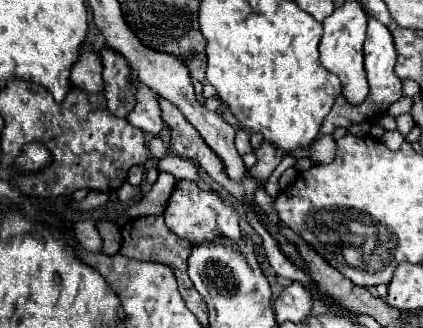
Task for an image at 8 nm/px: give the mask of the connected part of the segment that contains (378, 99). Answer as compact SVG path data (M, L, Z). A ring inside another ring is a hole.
M370 18L368 20L368 32L366 32L366 42L364 42L364 68L366 68L366 74L368 74L368 84L370 84L370 94L368 98L364 100L364 104L360 106L350 106L346 102L344 96L338 96L334 106L332 106L332 112L324 118L324 124L320 126L320 136L326 136L326 134L332 134L334 128L342 126L342 128L348 128L348 124L354 124L354 122L366 122L382 112L386 112L386 108L400 100L402 98L402 82L400 78L396 76L394 72L394 64L396 64L396 48L394 48L394 40L392 40L392 34L390 30L380 24L378 20Z

